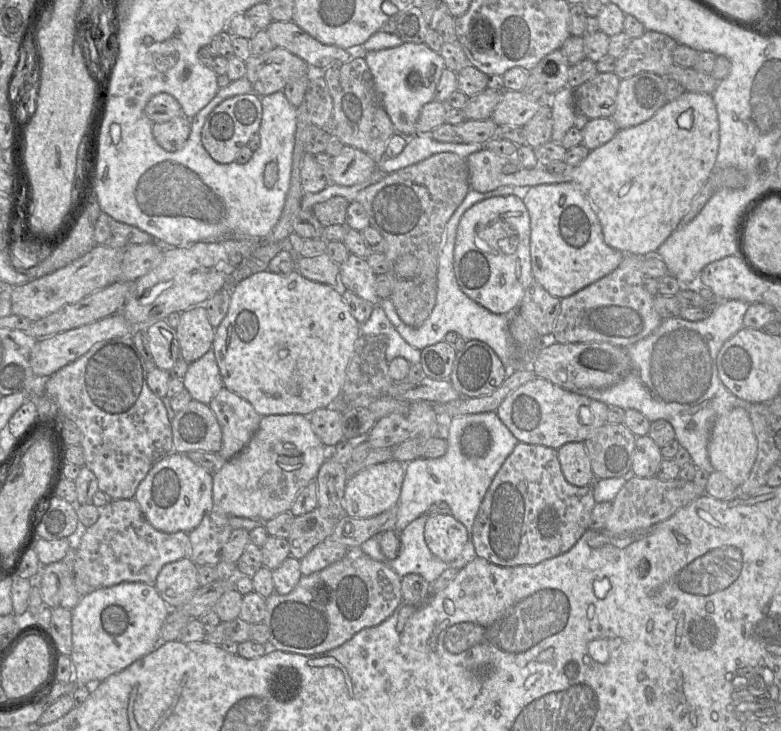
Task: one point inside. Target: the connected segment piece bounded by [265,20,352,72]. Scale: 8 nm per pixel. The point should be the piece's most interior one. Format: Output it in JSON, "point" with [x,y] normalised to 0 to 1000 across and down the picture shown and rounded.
{"point":[369,48]}

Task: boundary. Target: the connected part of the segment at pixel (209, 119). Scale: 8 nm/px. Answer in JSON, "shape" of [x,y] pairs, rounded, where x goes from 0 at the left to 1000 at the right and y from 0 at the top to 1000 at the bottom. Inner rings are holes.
{"shape":[[[327,126],[293,133],[280,141],[264,160],[257,181],[261,202],[282,224],[302,220],[309,202],[330,182],[335,161],[334,131]]]}

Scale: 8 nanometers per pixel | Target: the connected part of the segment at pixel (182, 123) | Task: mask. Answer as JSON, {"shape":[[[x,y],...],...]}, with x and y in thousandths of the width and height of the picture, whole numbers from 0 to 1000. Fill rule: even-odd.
{"shape":[[[230,157],[207,168],[197,168],[195,182],[200,194],[213,207],[224,208],[239,193],[245,178],[243,163]]]}

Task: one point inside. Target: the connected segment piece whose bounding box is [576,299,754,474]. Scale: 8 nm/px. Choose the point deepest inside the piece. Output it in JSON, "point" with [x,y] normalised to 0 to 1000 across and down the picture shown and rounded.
{"point":[862,513]}

